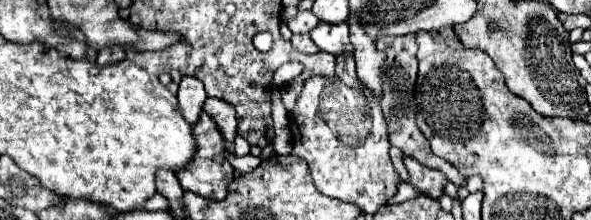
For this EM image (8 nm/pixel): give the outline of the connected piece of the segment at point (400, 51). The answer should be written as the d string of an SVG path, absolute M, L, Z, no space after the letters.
M416 33L410 35L402 35L402 37L388 37L388 43L384 45L386 51L386 63L384 63L384 99L382 99L382 111L384 117L388 121L388 135L390 135L390 143L398 149L402 149L402 153L406 157L416 159L418 163L426 165L426 167L434 167L440 169L442 173L446 173L446 177L454 183L454 185L464 185L466 179L442 157L436 157L430 151L430 145L426 141L426 137L420 133L420 129L416 127L414 121L414 83L416 83L416 73L418 73L418 63L416 63Z

